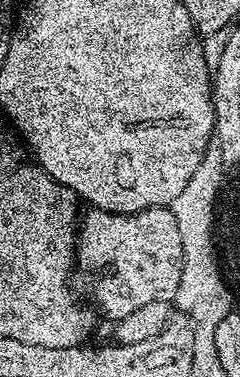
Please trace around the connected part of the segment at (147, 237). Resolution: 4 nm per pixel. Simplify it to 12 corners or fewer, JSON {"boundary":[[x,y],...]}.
{"boundary":[[169,206],[89,211],[79,260],[116,322],[172,301],[184,264]]}

